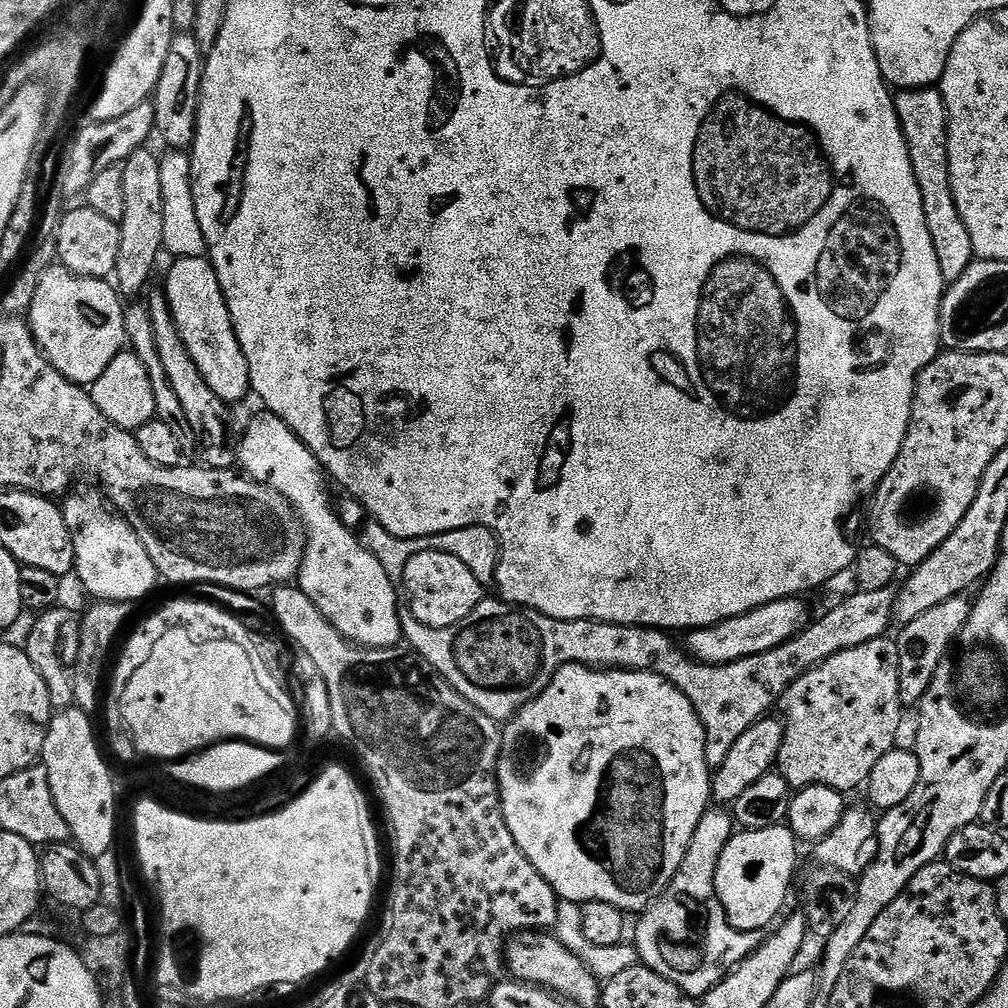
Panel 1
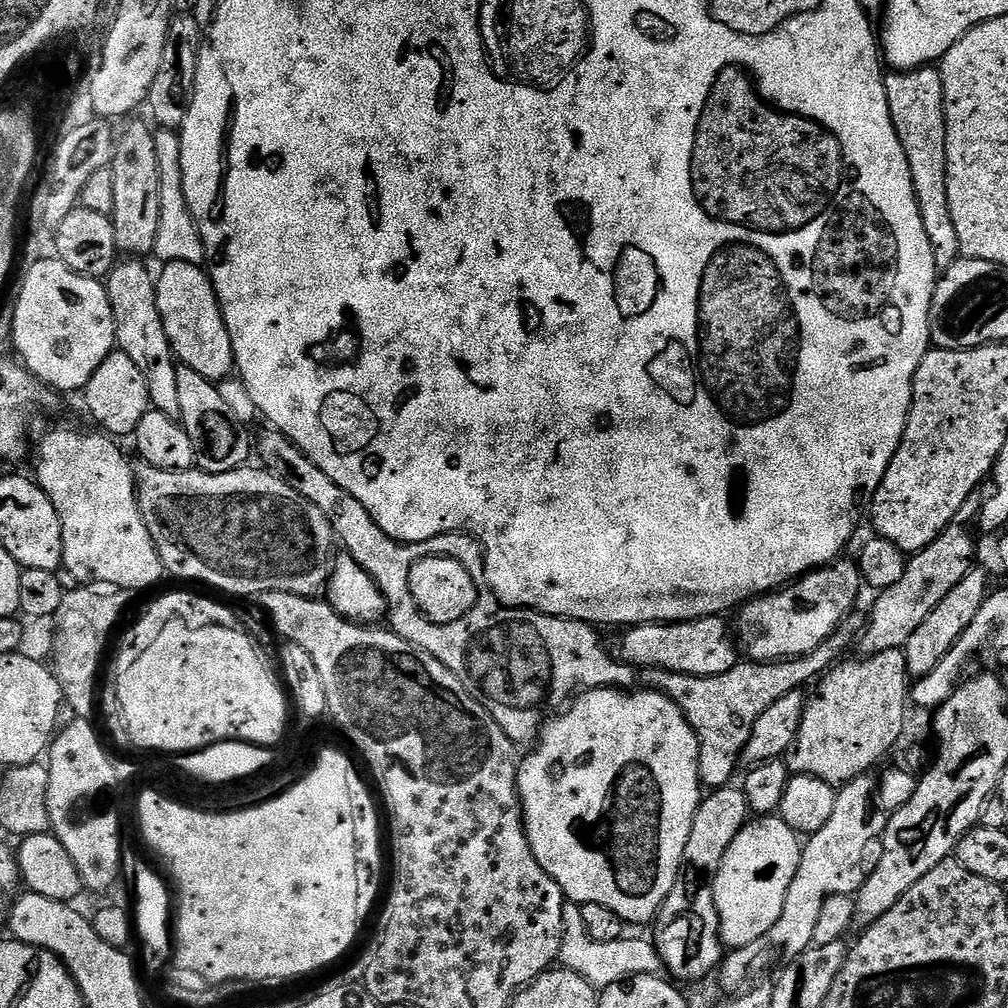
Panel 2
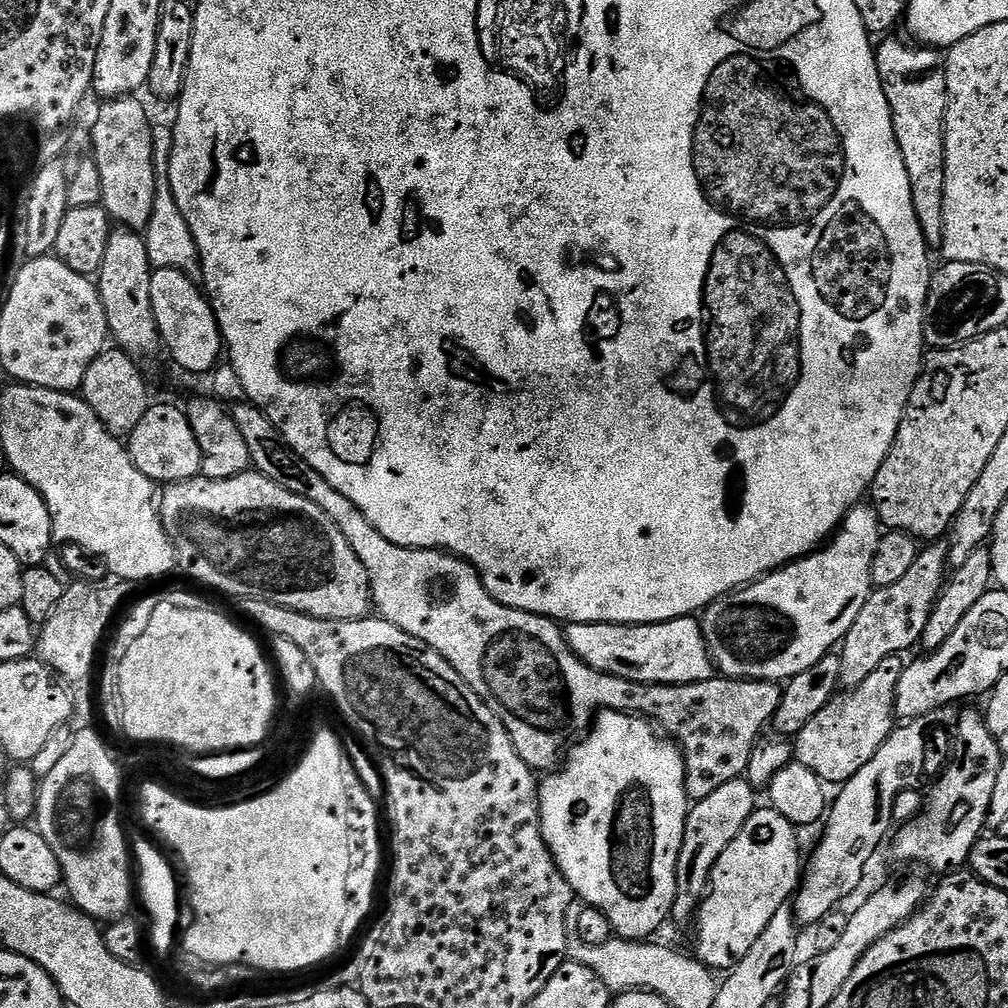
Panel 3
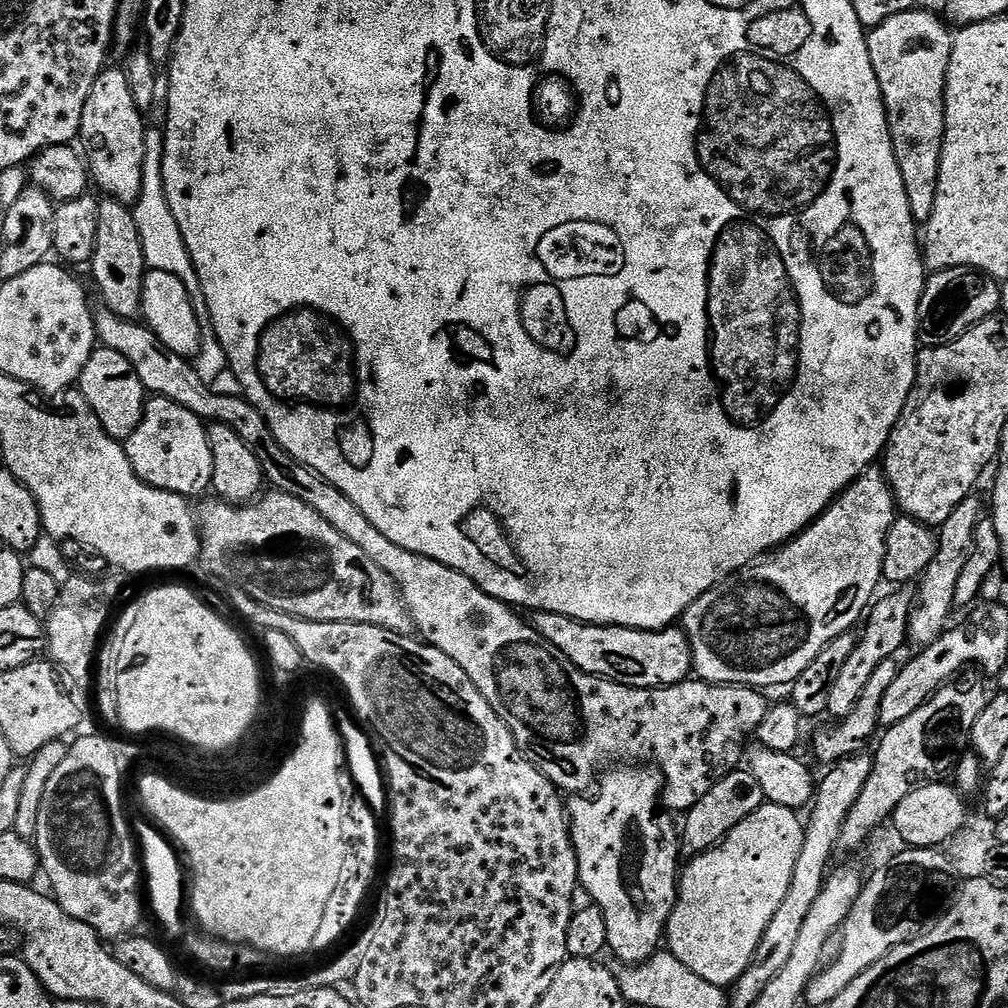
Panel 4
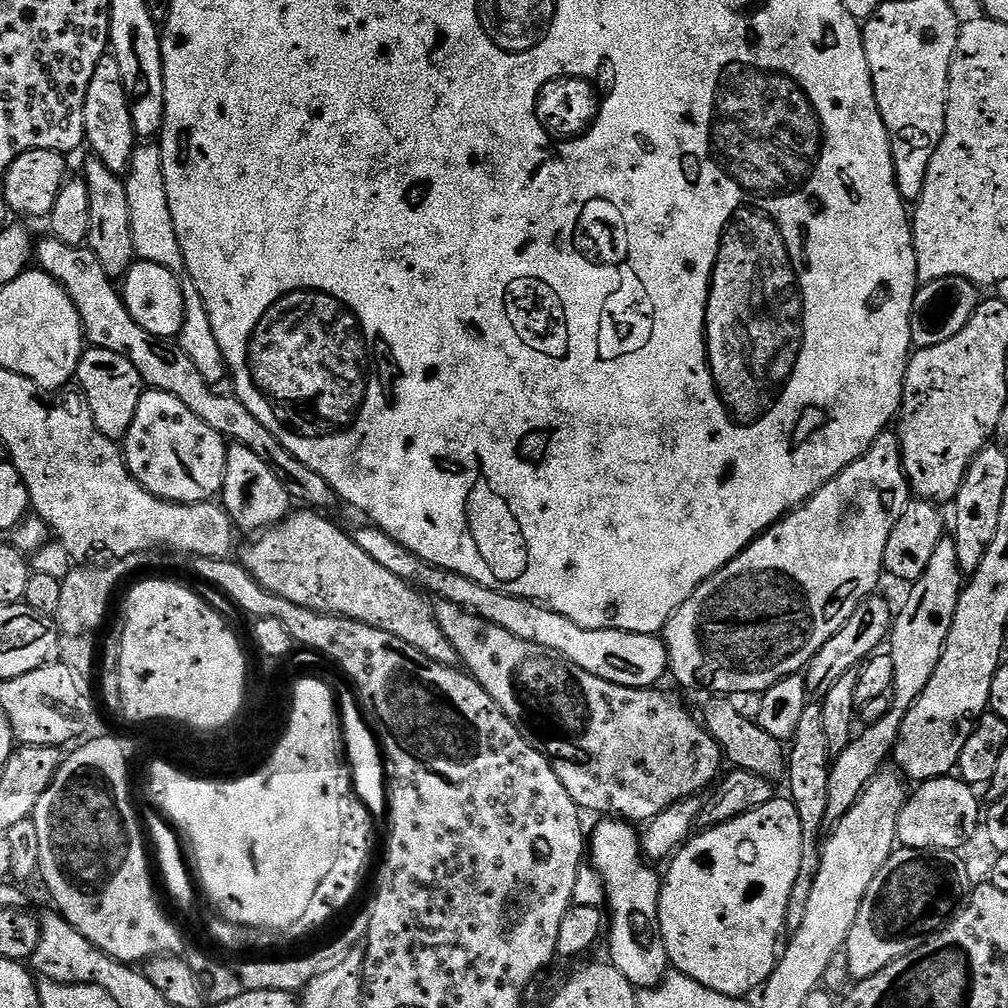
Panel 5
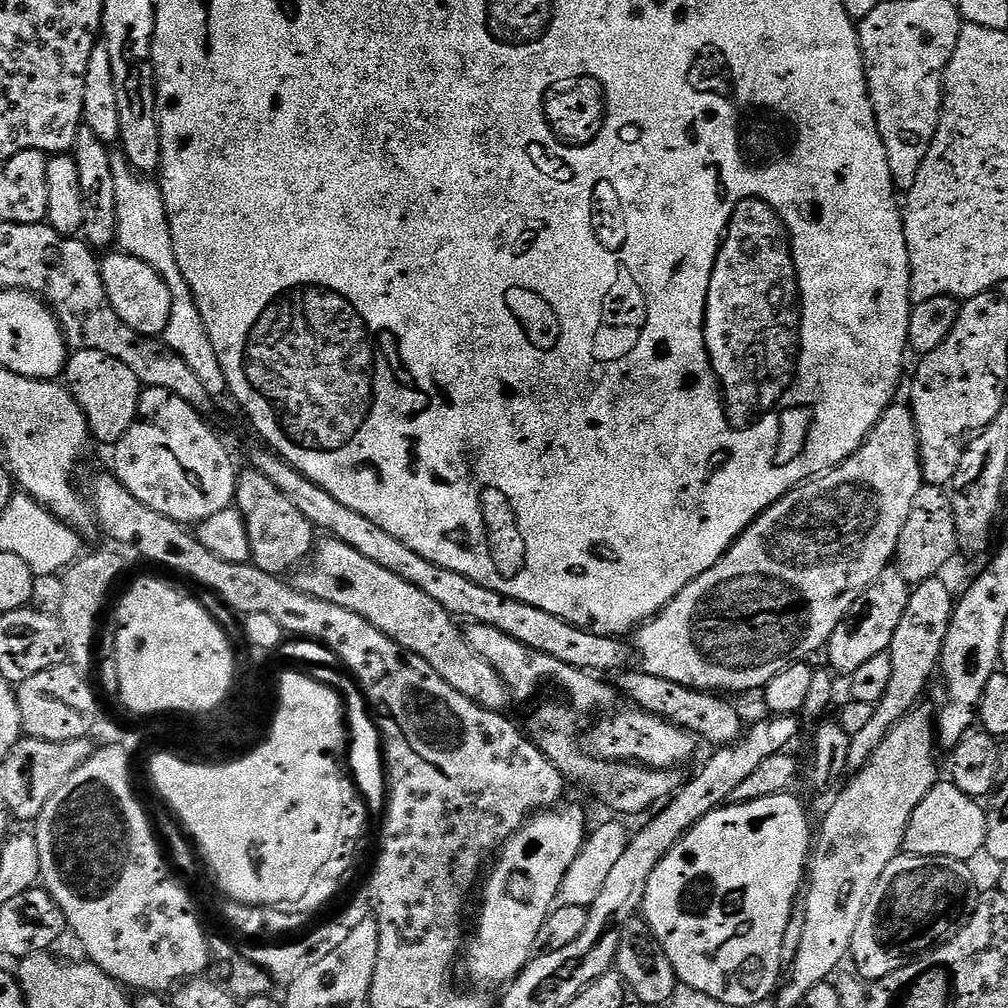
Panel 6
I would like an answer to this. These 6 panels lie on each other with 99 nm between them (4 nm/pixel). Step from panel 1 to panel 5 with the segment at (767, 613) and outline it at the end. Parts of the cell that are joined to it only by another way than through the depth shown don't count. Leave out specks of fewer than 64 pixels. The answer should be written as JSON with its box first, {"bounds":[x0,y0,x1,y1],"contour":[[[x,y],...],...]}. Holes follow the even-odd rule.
{"bounds":[351,527,669,688],"contour":[[[367,527],[353,531],[351,538],[355,544],[362,546],[362,550],[366,550],[366,554],[370,554],[370,558],[374,558],[374,562],[378,562],[378,566],[390,570],[390,574],[407,580],[413,586],[423,586],[433,597],[440,596],[436,598],[443,603],[462,606],[466,611],[478,614],[478,618],[486,618],[486,622],[494,622],[494,626],[510,630],[510,634],[514,634],[514,638],[522,638],[522,642],[546,646],[546,650],[554,650],[570,662],[582,666],[582,670],[598,678],[606,678],[606,682],[614,682],[618,686],[656,688],[659,680],[669,675],[668,647],[659,635],[623,632],[613,628],[583,628],[570,622],[570,618],[534,600],[526,600],[522,596],[507,596],[505,592],[490,590],[490,586],[474,582],[474,578],[466,578],[462,574],[454,574],[445,568],[428,564],[410,550],[406,550],[406,546],[394,542],[394,538],[390,538],[390,534],[386,534],[381,528]]]}

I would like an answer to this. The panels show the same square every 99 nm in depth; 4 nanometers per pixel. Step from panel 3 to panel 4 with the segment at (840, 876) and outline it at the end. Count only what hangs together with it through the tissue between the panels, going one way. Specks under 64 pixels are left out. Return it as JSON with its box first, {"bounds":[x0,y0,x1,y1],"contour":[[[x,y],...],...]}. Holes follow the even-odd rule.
{"bounds":[839,675,989,852],"contour":[[[961,675],[944,684],[938,691],[929,696],[928,701],[910,718],[902,718],[893,728],[887,729],[879,737],[880,745],[872,756],[872,769],[866,786],[862,786],[862,794],[858,794],[858,802],[846,818],[840,834],[839,851],[856,852],[872,836],[872,831],[880,823],[887,821],[892,811],[910,794],[913,788],[921,784],[938,784],[944,776],[953,771],[956,761],[965,755],[972,739],[974,722],[978,722],[978,714],[988,705],[989,693],[984,693],[981,677]]]}

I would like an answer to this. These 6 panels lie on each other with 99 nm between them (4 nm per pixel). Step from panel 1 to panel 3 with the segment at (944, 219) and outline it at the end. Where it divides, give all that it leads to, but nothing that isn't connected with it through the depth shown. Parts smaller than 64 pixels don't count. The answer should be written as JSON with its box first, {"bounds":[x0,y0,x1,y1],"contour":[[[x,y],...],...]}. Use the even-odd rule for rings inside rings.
{"bounds":[875,38,948,249],"contour":[[[884,38],[875,45],[876,65],[882,78],[882,90],[886,90],[886,102],[890,102],[890,114],[894,122],[894,138],[898,138],[898,150],[902,150],[902,162],[906,162],[906,174],[910,174],[910,194],[914,198],[914,214],[918,214],[918,226],[922,226],[924,240],[929,249],[942,246],[942,198],[946,190],[944,173],[944,119],[948,105],[945,57],[935,48],[915,42],[903,44],[900,40]]]}

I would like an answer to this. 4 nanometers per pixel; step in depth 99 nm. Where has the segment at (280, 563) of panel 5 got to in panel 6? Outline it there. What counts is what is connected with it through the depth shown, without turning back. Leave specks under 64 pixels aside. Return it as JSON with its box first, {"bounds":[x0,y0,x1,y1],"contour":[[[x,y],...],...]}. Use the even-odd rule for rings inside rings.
{"bounds":[294,538,510,709],"contour":[[[324,538],[321,544],[319,541],[315,545],[315,560],[316,564],[309,563],[300,570],[305,572],[295,573],[294,583],[299,592],[334,602],[366,618],[366,622],[378,626],[378,630],[398,642],[398,646],[418,654],[418,658],[426,658],[426,662],[430,662],[430,666],[434,666],[434,670],[438,670],[438,674],[442,674],[442,678],[446,678],[446,682],[450,682],[458,694],[466,694],[466,698],[484,708],[507,709],[507,704],[510,704],[507,683],[498,670],[486,662],[486,658],[472,649],[452,613],[438,606],[430,594],[422,594],[418,586],[410,586],[410,582],[398,578],[398,574],[382,570],[378,562],[370,562],[366,554],[358,554],[358,550],[335,538]]]}

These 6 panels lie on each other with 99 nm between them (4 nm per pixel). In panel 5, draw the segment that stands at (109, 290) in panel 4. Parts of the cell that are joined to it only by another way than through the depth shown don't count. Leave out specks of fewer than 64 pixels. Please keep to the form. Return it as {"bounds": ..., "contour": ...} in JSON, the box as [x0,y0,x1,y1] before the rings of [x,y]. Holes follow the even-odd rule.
{"bounds":[82,158,137,278],"contour":[[[88,158],[84,164],[82,179],[86,182],[86,190],[90,190],[90,234],[88,235],[87,247],[92,249],[92,253],[102,262],[102,270],[113,278],[122,278],[130,269],[137,259],[134,250],[134,234],[130,234],[130,202],[126,199],[126,186],[121,177],[115,176],[114,173],[101,160]]]}

